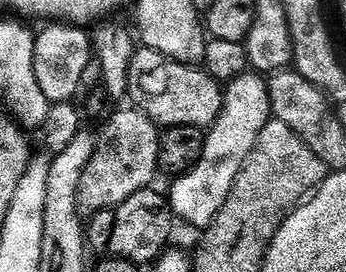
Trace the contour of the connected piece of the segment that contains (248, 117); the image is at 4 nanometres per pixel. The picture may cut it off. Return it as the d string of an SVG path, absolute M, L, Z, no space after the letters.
M243 74L229 81L222 112L209 129L210 137L202 144L202 155L191 167L195 168L184 173L168 188L170 207L174 209L175 217L179 221L187 220L199 230L205 230L214 223L224 202L230 197L239 174L242 173L250 151L257 146L264 126L271 119L270 89L261 75Z

